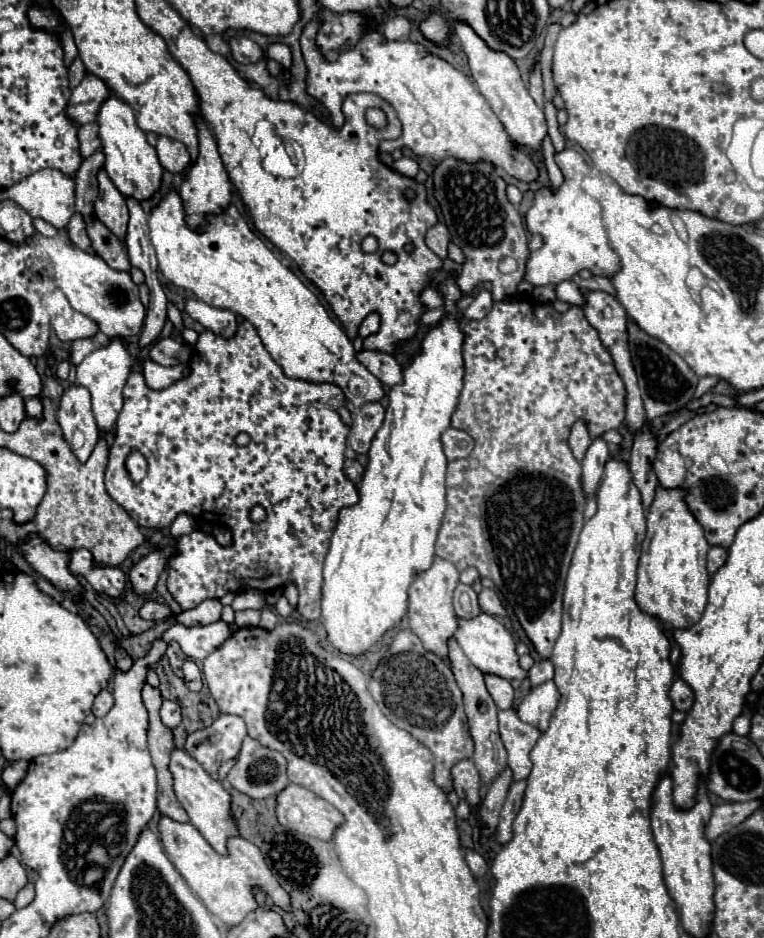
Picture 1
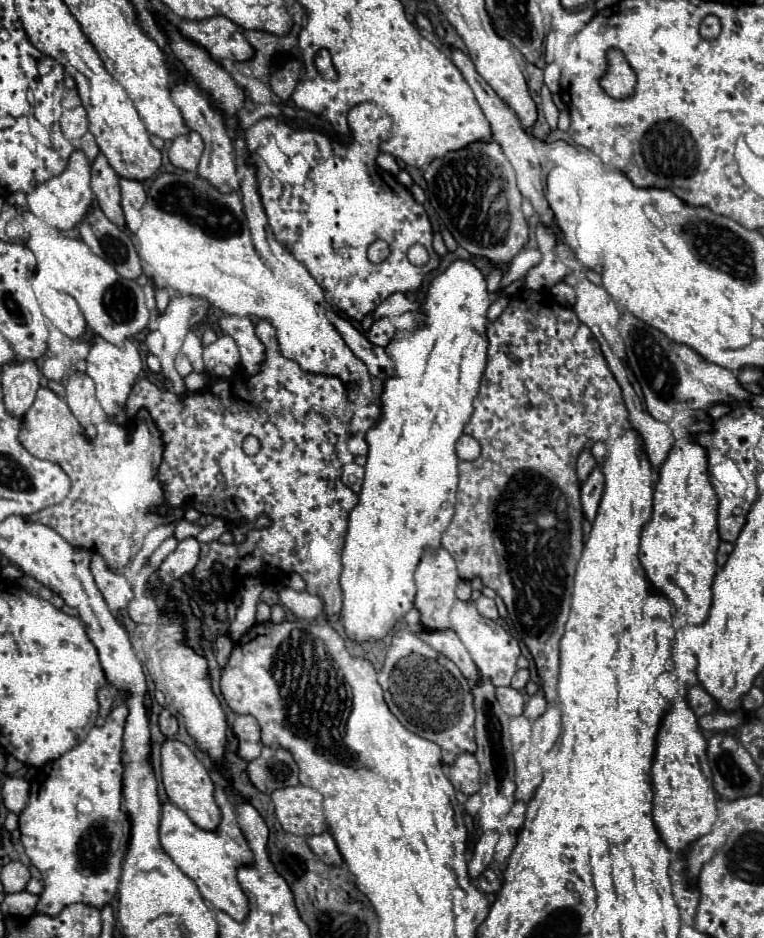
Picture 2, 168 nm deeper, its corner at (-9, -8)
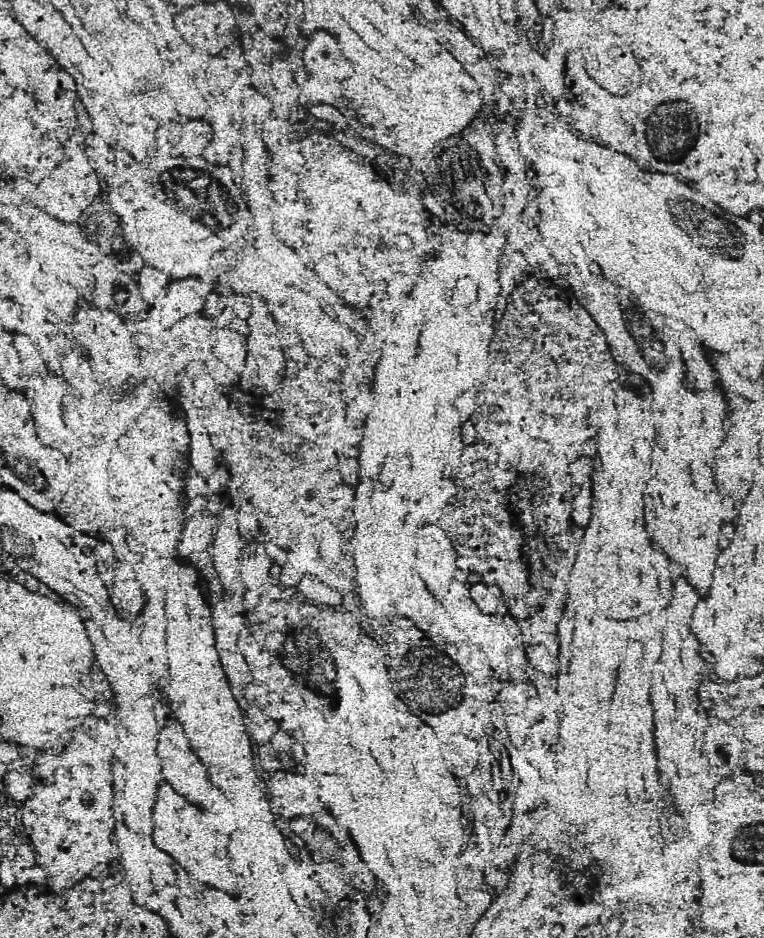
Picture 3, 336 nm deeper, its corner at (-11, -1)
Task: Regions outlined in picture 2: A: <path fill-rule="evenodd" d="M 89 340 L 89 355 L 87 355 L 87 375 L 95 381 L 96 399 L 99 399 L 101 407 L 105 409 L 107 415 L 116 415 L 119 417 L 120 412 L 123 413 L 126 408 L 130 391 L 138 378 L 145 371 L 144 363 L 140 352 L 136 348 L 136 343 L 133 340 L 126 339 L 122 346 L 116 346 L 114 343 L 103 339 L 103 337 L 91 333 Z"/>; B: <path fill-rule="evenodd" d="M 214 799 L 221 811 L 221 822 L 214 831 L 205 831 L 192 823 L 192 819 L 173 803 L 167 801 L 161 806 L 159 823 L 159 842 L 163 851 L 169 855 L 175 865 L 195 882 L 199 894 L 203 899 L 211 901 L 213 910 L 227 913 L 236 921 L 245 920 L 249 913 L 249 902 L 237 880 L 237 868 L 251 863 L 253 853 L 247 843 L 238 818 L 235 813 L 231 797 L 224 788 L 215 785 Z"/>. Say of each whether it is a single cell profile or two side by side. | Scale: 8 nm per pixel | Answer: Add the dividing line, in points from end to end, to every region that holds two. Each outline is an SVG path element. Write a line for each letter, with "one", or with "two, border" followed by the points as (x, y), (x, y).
A: one
B: one

